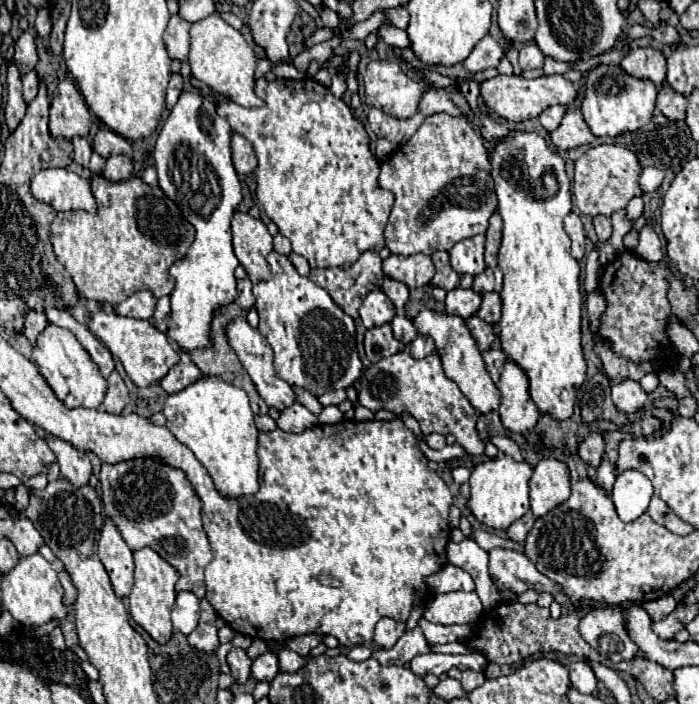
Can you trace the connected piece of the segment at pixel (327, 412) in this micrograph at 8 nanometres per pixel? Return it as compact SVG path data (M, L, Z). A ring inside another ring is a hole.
M325 407L319 415L319 423L339 423L343 419L343 413L339 411L339 407Z

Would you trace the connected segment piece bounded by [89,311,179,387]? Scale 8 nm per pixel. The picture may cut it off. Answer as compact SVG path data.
M97 311L91 315L91 333L97 335L117 357L129 375L129 379L137 387L149 387L151 383L157 383L167 375L167 371L179 363L179 353L171 345L165 333L161 333L157 327L153 327L149 321L121 317L115 311Z

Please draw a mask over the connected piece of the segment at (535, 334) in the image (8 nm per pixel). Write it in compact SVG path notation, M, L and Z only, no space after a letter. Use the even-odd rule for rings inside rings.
M513 131L493 149L491 175L499 197L503 217L503 239L499 247L499 267L503 271L503 315L499 321L499 341L507 359L517 363L529 379L529 395L539 413L565 421L573 415L577 389L585 381L585 359L581 351L581 293L579 263L571 257L571 239L563 231L563 219L571 211L571 185L565 173L565 161L537 133Z

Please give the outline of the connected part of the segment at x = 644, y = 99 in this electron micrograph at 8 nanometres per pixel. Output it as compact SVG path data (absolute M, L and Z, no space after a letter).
M599 65L585 75L585 95L581 113L595 137L615 137L627 131L641 129L653 117L657 87L651 81L635 79L617 65Z

